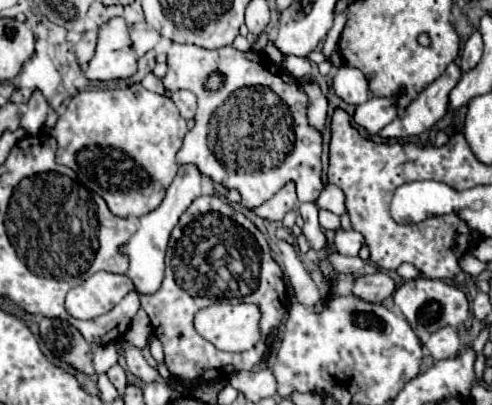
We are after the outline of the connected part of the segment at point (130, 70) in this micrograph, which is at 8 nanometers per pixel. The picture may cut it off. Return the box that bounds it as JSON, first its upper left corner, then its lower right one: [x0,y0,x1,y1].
[88,18,138,80]

